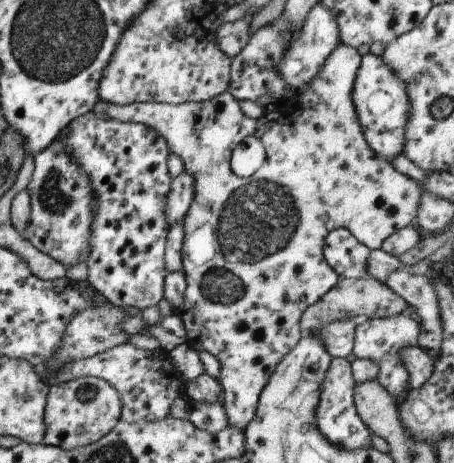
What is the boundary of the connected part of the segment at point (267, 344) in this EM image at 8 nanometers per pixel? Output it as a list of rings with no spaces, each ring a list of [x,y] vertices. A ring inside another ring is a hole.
[[[341,44],[332,54],[328,56],[322,71],[314,78],[309,88],[302,93],[302,96],[295,98],[294,102],[288,104],[282,111],[268,111],[261,118],[253,120],[247,118],[236,101],[227,91],[218,97],[205,102],[186,102],[180,105],[170,103],[142,103],[134,102],[130,105],[117,106],[110,102],[99,100],[92,110],[96,115],[109,117],[121,122],[142,123],[155,132],[158,132],[168,144],[171,153],[175,153],[184,162],[185,171],[194,176],[195,200],[188,210],[185,217],[185,236],[182,248],[182,272],[187,281],[187,288],[184,294],[184,303],[180,310],[174,310],[175,314],[180,315],[183,323],[187,340],[186,343],[194,348],[199,354],[208,352],[215,357],[221,365],[221,376],[219,384],[222,388],[222,405],[227,411],[229,427],[234,427],[244,431],[255,418],[257,405],[262,392],[272,377],[278,364],[298,345],[301,340],[299,323],[302,314],[312,305],[318,302],[324,294],[327,294],[340,280],[326,263],[323,254],[323,247],[326,236],[339,227],[345,227],[368,249],[381,249],[381,245],[388,236],[395,234],[398,230],[408,227],[416,217],[422,190],[420,186],[397,172],[392,164],[384,158],[376,156],[370,149],[364,137],[362,126],[360,125],[356,108],[353,102],[354,80],[361,66],[362,56],[357,49]],[[248,136],[254,136],[262,142],[265,147],[266,159],[249,178],[237,176],[231,168],[231,157],[234,148],[237,148]]]

